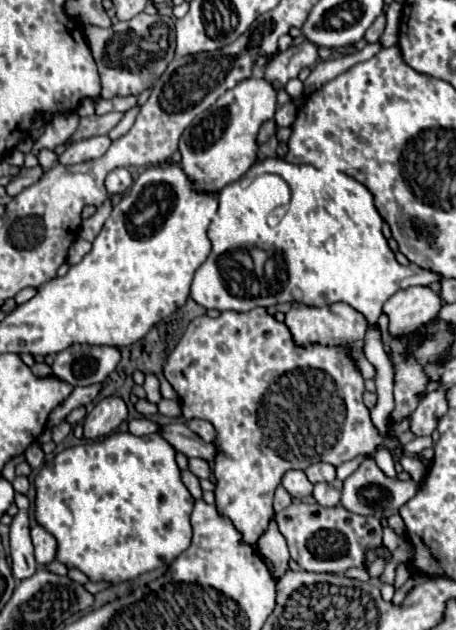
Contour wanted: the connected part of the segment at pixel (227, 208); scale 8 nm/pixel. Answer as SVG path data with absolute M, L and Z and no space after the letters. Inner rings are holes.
M264 159L254 163L248 173L220 191L220 207L216 219L210 223L208 237L212 241L212 253L208 259L196 269L190 295L192 299L206 307L218 311L248 311L252 307L270 307L282 301L298 301L302 305L330 305L336 301L344 301L364 317L368 317L370 325L365 335L364 355L376 367L376 395L378 403L370 411L372 423L382 433L388 435L390 427L390 409L394 409L394 369L390 359L384 353L378 315L382 313L382 305L400 289L412 285L428 285L432 281L440 281L436 273L424 271L414 263L403 266L394 259L394 253L388 247L388 241L382 235L382 219L374 207L372 193L358 181L348 175L326 175L324 171L312 165L292 165L284 159ZM264 173L280 175L292 191L292 199L284 217L272 227L268 221L256 223L250 227L250 207L244 205L244 191L252 183L254 177ZM250 247L270 249L272 253L282 255L282 267L286 275L282 275L274 285L270 285L268 295L252 295L250 289L230 275L222 275L220 257L228 251L246 251Z

